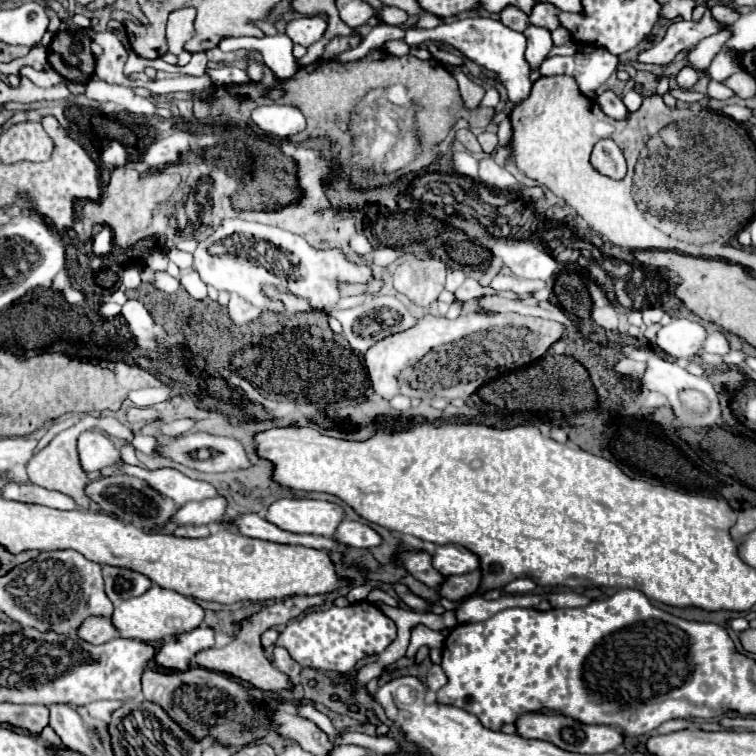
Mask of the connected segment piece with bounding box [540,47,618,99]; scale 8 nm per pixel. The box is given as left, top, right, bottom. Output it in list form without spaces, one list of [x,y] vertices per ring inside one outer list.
[[[598,47],[594,53],[576,53],[572,57],[546,57],[540,65],[540,75],[570,75],[576,79],[582,93],[590,93],[596,99],[600,85],[616,71],[618,57]]]

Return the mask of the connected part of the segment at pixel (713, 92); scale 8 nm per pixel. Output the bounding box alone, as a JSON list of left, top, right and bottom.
[708,81,736,99]

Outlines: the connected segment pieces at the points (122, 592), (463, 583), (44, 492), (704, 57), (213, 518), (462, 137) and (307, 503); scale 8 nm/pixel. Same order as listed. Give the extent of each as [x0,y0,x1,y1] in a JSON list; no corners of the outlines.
[[102,565,152,605],[440,569,482,601],[2,483,78,511],[688,31,730,69],[172,495,228,525],[456,129,484,153],[266,499,344,537]]

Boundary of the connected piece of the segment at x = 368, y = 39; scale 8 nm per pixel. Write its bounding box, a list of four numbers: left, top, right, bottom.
[332,25,404,63]

